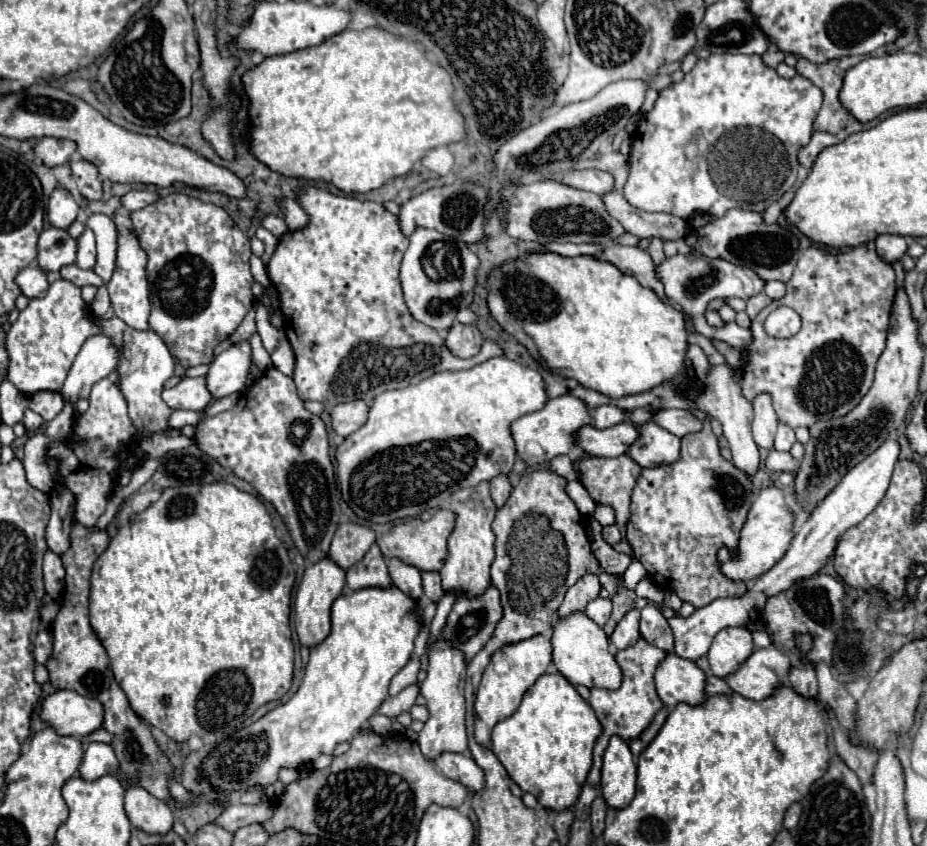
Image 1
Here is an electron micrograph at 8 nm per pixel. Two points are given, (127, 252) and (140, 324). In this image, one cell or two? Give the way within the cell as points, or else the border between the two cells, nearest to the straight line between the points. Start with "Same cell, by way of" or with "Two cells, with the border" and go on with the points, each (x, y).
Same cell, by way of (139, 290), (134, 306)

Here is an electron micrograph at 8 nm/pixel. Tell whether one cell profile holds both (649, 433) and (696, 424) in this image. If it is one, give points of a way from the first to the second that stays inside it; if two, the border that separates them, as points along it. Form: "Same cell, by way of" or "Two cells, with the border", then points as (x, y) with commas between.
Two cells, with the border (654, 421), (658, 426), (662, 426), (662, 428), (665, 428), (668, 432), (675, 434), (681, 439)

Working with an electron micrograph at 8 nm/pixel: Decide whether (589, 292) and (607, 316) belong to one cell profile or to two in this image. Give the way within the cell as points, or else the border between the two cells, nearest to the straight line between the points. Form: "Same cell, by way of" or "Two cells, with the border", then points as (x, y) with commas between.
Same cell, by way of (603, 302)

